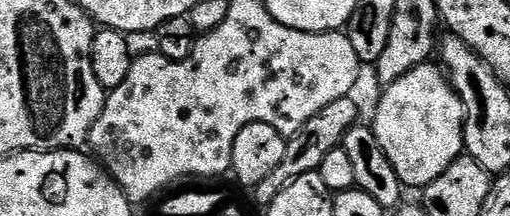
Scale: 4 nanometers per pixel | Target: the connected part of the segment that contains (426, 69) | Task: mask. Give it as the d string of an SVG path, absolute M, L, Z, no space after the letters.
M427 61L404 73L395 83L389 84L374 111L372 126L376 133L376 141L380 141L380 149L388 153L388 161L392 161L392 169L396 169L396 177L400 177L403 188L418 187L425 189L429 183L436 181L452 161L463 154L464 140L462 128L466 122L466 107L458 92L448 82L448 75L441 66Z

